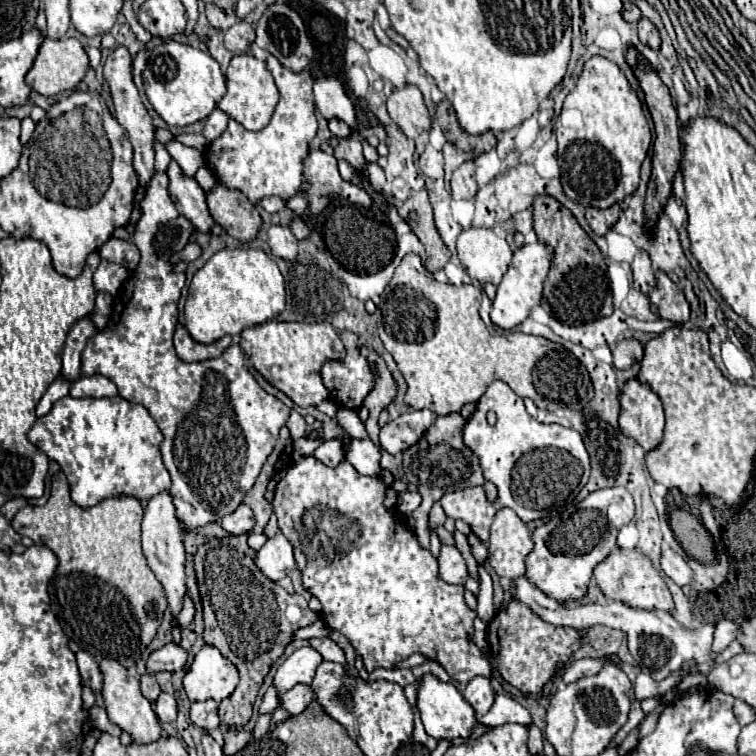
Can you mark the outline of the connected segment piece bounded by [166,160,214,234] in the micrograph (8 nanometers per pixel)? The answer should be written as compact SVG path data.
M176 160L170 162L168 166L168 178L170 178L170 196L178 208L178 212L188 218L188 222L194 226L198 232L210 232L214 226L214 218L208 212L206 206L206 194L198 186L194 178L186 178L176 164Z

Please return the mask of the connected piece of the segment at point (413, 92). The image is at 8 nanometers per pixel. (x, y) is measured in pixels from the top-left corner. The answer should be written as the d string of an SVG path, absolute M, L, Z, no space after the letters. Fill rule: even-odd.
M408 84L406 88L394 90L394 92L388 96L388 102L386 102L386 104L388 104L388 114L390 114L390 118L400 126L400 130L402 130L408 138L416 138L420 132L430 130L432 118L430 118L428 108L426 108L426 104L424 104L424 100L422 100L422 94L420 94L420 90L418 90L416 86Z

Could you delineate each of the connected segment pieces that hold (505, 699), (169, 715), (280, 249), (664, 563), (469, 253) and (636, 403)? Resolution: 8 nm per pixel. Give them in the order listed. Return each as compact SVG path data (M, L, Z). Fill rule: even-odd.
M496 692L492 708L484 716L476 716L476 722L484 724L488 728L502 726L508 722L518 722L522 726L528 726L532 722L532 718L530 718L530 712L522 704L518 704L514 698Z
M162 692L156 700L156 714L160 722L174 722L176 720L176 712L178 712L178 704L174 694L166 694Z
M272 226L268 230L268 246L270 252L276 258L282 260L294 260L296 258L296 250L298 250L298 240L294 238L294 234L290 232L288 226Z
M670 548L662 550L660 566L662 566L664 574L666 574L666 576L670 576L678 586L692 584L694 572L690 570L690 566L686 564L686 560L684 560L678 552L674 552L674 550L670 550Z
M470 228L462 232L456 248L458 258L466 266L470 278L478 280L480 284L490 282L498 286L512 260L512 250L506 238L488 228Z
M636 378L628 380L620 392L620 430L634 438L644 452L658 448L664 430L664 410L660 398Z

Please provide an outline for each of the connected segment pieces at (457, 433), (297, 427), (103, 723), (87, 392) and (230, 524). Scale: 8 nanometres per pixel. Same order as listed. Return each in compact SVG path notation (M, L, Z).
M452 412L446 416L436 416L432 426L424 432L424 436L402 452L402 470L410 484L418 488L422 494L422 504L414 514L410 514L410 528L416 534L422 548L430 548L430 530L428 530L428 512L434 502L438 502L446 492L454 492L468 486L482 486L486 480L482 476L482 468L478 458L470 448L466 448L462 440L462 430L466 420L460 412Z
M292 410L292 414L290 414L290 418L288 418L288 430L290 430L290 434L292 434L292 438L294 440L298 440L298 438L302 438L304 436L304 430L306 430L306 422L304 422L304 418L296 412L296 410Z
M92 706L92 710L90 710L90 718L92 718L92 724L96 726L96 728L100 728L102 732L108 732L108 734L114 734L114 736L120 736L122 734L122 730L114 724L114 722L110 722L108 720L108 716L106 716L106 710L102 708L102 706Z
M80 376L76 382L72 382L70 388L72 398L106 398L106 396L118 396L118 388L114 382L110 382L106 376Z
M242 504L238 506L238 510L234 514L228 514L226 518L222 518L222 528L234 536L240 536L240 534L250 534L252 528L254 528L254 514L250 510L250 506Z

